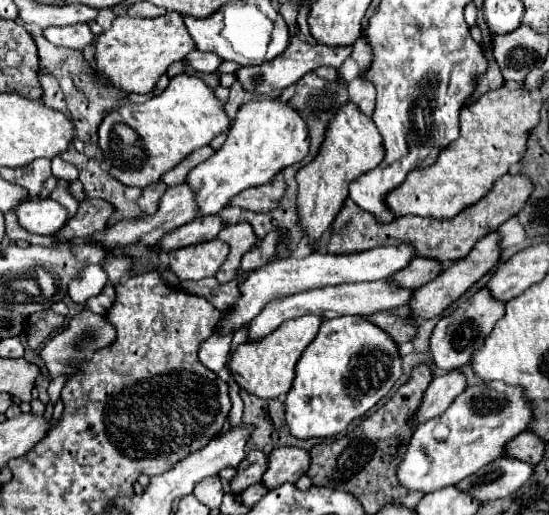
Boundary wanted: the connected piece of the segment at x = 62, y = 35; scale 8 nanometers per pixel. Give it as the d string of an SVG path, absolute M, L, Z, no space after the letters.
M87 25L49 27L43 31L43 37L57 47L67 47L73 51L85 51L95 41L95 35L91 33L91 29Z

